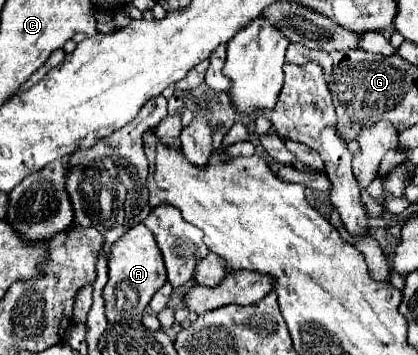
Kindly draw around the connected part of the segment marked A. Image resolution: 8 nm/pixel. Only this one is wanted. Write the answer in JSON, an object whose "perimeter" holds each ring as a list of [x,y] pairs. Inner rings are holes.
{"perimeter":[[[145,224],[133,226],[127,230],[117,242],[111,244],[109,252],[109,282],[103,290],[105,298],[105,314],[111,324],[121,322],[127,316],[137,316],[145,312],[151,296],[167,282],[167,272],[163,266],[163,256],[159,254],[159,246]]]}

